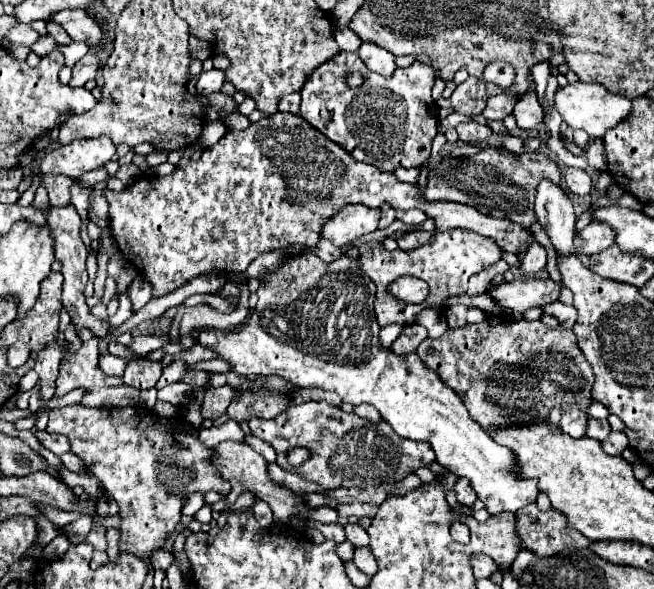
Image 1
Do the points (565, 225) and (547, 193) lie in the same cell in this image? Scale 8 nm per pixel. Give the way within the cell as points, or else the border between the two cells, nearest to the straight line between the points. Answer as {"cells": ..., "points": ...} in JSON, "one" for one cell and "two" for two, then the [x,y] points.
{"cells":"one","points":[[566,211]]}

